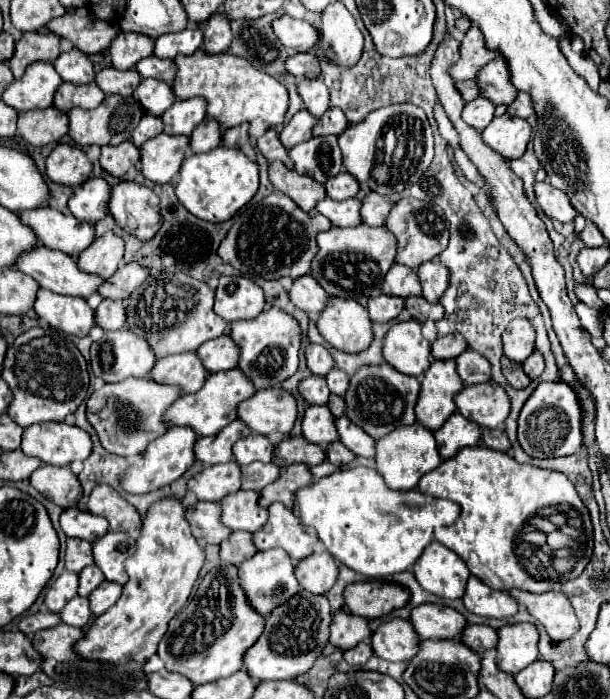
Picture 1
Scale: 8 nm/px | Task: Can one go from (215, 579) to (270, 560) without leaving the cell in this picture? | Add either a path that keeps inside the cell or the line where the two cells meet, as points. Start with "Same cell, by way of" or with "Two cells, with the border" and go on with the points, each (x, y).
Two cells, with the border (257, 551), (255, 556), (244, 560), (244, 563), (238, 564), (237, 569), (239, 569), (240, 588), (243, 588), (248, 604), (265, 619)

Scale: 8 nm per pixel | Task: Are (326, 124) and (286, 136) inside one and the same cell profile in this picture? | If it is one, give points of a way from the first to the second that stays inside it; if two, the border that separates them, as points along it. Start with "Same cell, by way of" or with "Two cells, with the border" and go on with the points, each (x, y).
Two cells, with the border (313, 137), (312, 130), (313, 127), (316, 125), (317, 119)

